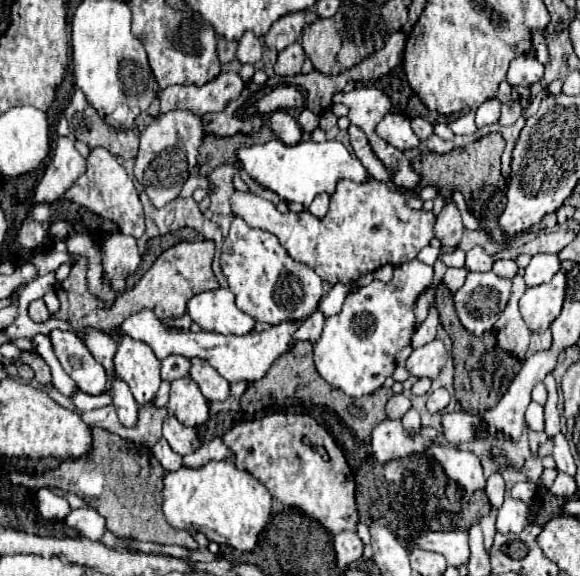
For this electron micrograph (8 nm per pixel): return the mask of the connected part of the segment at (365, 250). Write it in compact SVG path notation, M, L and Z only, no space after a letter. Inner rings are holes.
M342 179L330 199L330 211L320 221L310 211L280 213L272 201L252 193L236 191L230 199L234 215L240 215L250 227L270 231L286 247L292 259L308 263L322 281L332 285L352 283L382 265L402 265L416 259L418 251L434 237L432 211L414 211L406 205L404 195L388 189L384 183L352 183Z

